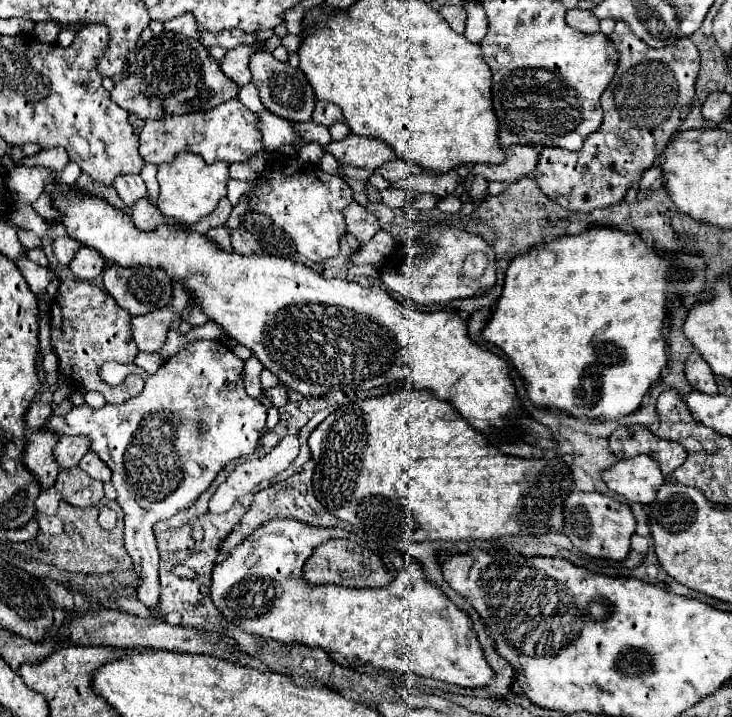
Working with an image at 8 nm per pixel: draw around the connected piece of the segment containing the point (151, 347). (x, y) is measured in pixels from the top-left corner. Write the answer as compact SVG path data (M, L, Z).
M176 285L174 287L174 297L172 303L164 309L156 309L144 317L134 317L132 319L132 331L134 331L134 341L140 351L146 353L156 353L162 349L166 343L166 335L174 323L176 317L182 315L182 309L188 305L190 297L188 293Z

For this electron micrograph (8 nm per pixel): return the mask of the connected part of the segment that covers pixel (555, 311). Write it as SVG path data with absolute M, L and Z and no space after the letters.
M590 227L580 235L566 235L558 237L550 243L542 243L532 247L528 253L518 255L510 261L506 271L506 281L502 287L502 297L498 299L498 309L492 311L492 317L488 319L486 327L482 329L482 339L500 347L510 361L514 363L520 377L526 381L526 391L530 395L530 401L534 407L548 407L548 409L560 409L570 413L576 419L582 421L614 421L630 415L636 411L642 403L642 397L650 389L650 385L660 377L664 365L666 365L666 339L662 335L662 321L666 317L667 299L670 295L676 297L687 296L688 293L698 293L704 287L704 261L698 255L680 253L674 255L672 263L670 257L662 257L656 253L656 249L650 249L638 233L624 233L614 227Z

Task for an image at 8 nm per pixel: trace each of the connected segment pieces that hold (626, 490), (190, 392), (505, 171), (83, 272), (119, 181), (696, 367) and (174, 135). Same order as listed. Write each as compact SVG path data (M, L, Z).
M650 455L620 459L610 469L602 471L602 479L608 489L634 503L652 503L656 489L664 483L660 465Z
M196 341L160 365L154 375L148 375L142 369L132 369L146 383L140 395L120 405L106 403L100 409L86 403L76 405L68 415L48 419L48 427L58 435L88 435L92 439L92 451L96 451L112 469L112 485L118 491L116 501L124 511L126 551L132 557L132 569L138 577L136 597L150 611L158 611L160 607L160 557L152 533L154 523L190 507L210 487L226 463L252 453L262 439L262 431L266 427L266 407L258 399L246 395L242 369L244 361L238 359L224 343Z
M510 145L508 149L504 149L504 163L498 165L474 165L472 167L472 175L482 175L486 181L518 181L524 175L532 173L536 167L536 155L540 151L536 151L536 147L528 147L528 145Z
M80 247L78 253L76 253L76 257L72 259L72 263L68 267L74 273L74 277L92 281L92 279L96 279L104 271L106 263L104 263L104 257L96 249Z
M118 175L114 179L114 189L118 191L120 199L128 207L132 207L132 203L138 201L140 197L146 197L148 195L146 193L146 185L144 185L144 181L142 181L140 175Z
M694 351L692 355L688 355L688 359L684 361L684 373L686 373L686 379L688 383L698 389L698 391L704 391L708 395L716 395L716 381L714 381L714 373L712 369L708 367L708 363Z
M240 99L226 101L214 109L208 111L192 111L182 115L168 115L164 119L148 119L144 123L144 129L140 133L140 155L144 161L162 165L172 163L174 157L180 151L198 153L204 157L204 161L248 161L254 153L262 151L262 133L260 133L260 119L256 113L252 113L248 107L240 103Z

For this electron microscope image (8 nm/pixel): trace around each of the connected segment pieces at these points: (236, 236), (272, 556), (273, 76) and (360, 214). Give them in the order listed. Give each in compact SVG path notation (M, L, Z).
M244 227L234 229L230 233L230 239L232 239L232 247L236 251L244 253L244 255L248 255L248 253L262 253L262 249L260 249L258 241L254 239L254 235L248 229L244 229Z
M276 519L276 521L270 521L266 523L264 527L256 529L252 535L248 535L238 547L234 547L228 555L226 561L218 563L214 567L214 573L212 573L212 587L210 587L210 595L212 595L212 601L214 605L218 607L218 611L234 625L242 627L244 631L248 633L256 633L256 635L262 635L262 637L268 637L268 639L274 639L274 641L280 641L280 643L300 643L300 645L306 645L306 647L320 647L324 651L338 651L340 655L344 655L346 659L362 659L362 661L372 661L374 667L382 667L382 669L390 669L390 671L400 671L400 673L414 673L414 675L420 675L420 677L432 677L432 679L438 679L438 681L446 681L446 683L454 683L454 685L460 685L460 687L470 687L470 689L478 689L478 687L484 687L488 685L492 679L494 679L494 673L492 673L492 667L486 663L486 657L484 657L484 651L480 649L480 643L476 641L476 633L472 629L472 619L460 611L444 593L440 587L432 585L424 571L422 571L422 565L412 561L411 558L406 556L397 555L393 559L393 564L396 566L396 579L388 585L388 587L382 587L382 589L350 589L350 587L340 587L340 585L310 585L306 579L304 579L304 563L306 559L312 555L312 551L330 541L330 539L336 539L336 537L344 537L344 539L350 539L352 535L348 531L342 531L338 527L310 527L306 523L300 523L296 519Z
M258 51L250 57L250 71L252 71L252 83L258 87L260 99L270 113L284 117L288 121L310 121L312 119L310 115L314 111L316 97L300 69L292 69L290 63L282 63L274 59L274 55L268 51Z
M360 203L348 205L348 209L344 209L344 217L346 217L348 233L352 233L362 243L370 241L382 229L376 215L370 213L366 207L362 207Z

